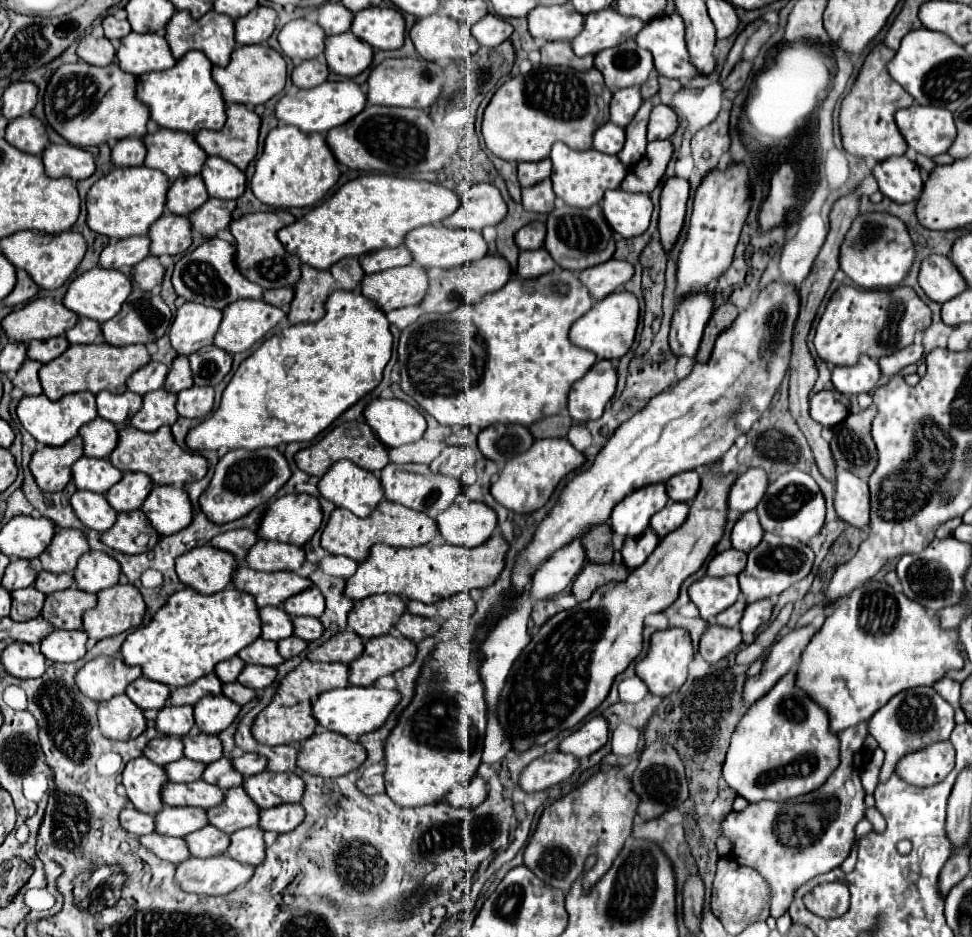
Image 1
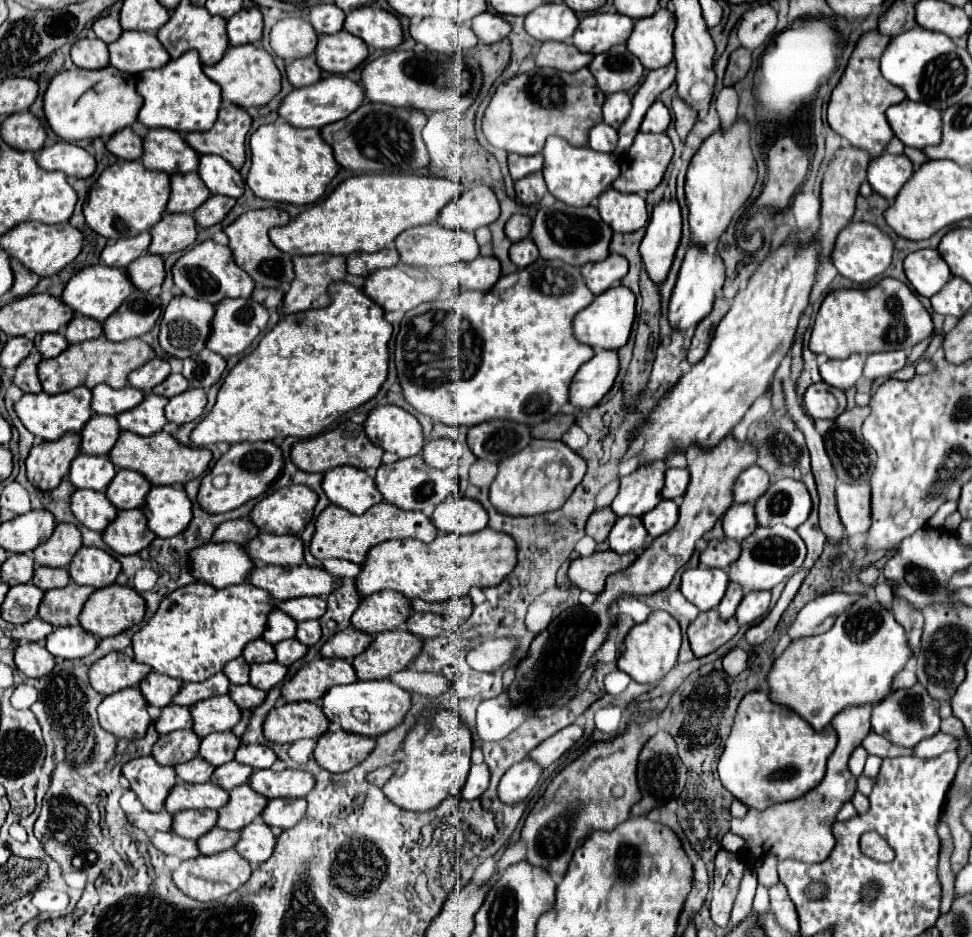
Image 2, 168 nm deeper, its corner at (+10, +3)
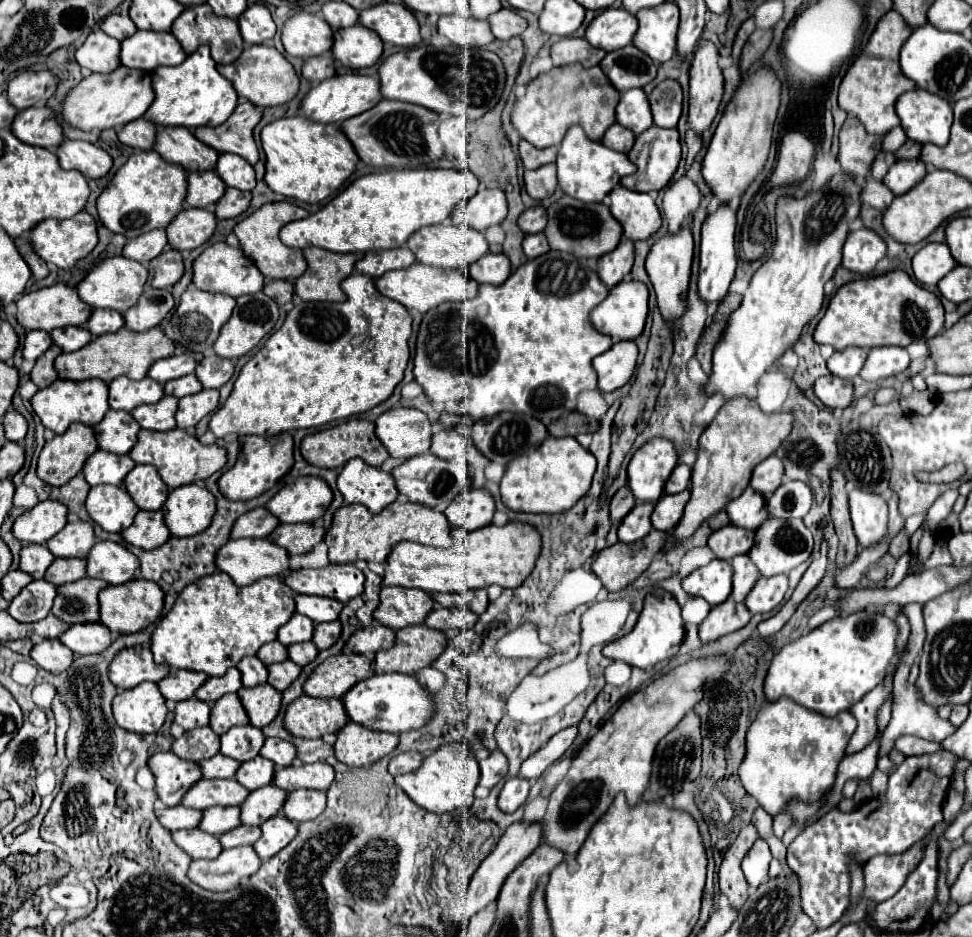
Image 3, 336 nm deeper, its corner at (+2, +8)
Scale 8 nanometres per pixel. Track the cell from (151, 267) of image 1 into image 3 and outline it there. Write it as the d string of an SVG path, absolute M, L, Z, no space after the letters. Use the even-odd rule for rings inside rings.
M166 249L162 255L158 255L156 259L150 261L148 269L150 269L148 281L150 281L152 287L156 287L156 289L170 289L184 275L182 253L174 251L174 249Z

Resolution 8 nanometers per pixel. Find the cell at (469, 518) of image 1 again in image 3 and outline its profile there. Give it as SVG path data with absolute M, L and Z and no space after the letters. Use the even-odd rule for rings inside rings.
M466 489L446 507L444 515L452 527L474 531L490 525L494 511L494 497L488 489Z

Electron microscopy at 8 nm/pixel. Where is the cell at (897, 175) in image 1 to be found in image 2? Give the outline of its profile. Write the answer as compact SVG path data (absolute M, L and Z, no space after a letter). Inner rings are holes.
M882 154L868 164L868 182L874 192L884 196L886 200L894 200L900 192L900 188L908 182L914 168L912 162L900 154Z

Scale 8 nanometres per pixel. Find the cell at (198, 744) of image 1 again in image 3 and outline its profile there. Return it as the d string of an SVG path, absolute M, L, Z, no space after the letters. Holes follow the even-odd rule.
M254 725L232 727L228 733L222 735L220 753L226 757L232 757L236 761L248 761L260 753L264 741L266 741L266 737L264 737L262 729L258 729Z

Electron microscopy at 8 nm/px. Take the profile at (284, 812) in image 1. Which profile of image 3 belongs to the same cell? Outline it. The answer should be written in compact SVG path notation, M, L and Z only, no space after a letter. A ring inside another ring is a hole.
M298 789L288 795L288 801L284 805L284 815L290 821L302 823L316 819L326 807L326 791L314 791L314 789Z

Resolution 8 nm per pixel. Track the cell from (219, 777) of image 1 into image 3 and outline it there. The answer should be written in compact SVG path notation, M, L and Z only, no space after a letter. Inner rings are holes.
M256 757L256 759L244 761L244 763L240 765L240 769L236 771L236 779L238 779L238 783L242 783L248 791L254 791L254 789L260 789L260 787L272 783L274 771L276 771L276 765L274 765L270 759Z

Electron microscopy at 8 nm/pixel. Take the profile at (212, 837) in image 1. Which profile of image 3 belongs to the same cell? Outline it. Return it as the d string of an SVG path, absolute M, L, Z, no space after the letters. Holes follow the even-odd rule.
M240 825L232 829L230 833L220 835L220 843L224 849L240 847L240 845L254 845L258 839L260 839L260 827L248 827L248 825Z

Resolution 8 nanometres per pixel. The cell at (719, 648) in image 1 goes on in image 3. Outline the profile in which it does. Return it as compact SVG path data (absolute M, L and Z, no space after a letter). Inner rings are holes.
M732 599L712 607L708 617L700 625L702 643L710 643L722 635L742 629L750 621L750 611L744 603L732 603Z

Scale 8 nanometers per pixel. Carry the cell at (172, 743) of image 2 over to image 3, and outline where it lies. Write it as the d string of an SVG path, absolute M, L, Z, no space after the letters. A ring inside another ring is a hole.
M210 727L186 731L172 745L172 753L196 763L214 757L218 751L220 751L220 737Z

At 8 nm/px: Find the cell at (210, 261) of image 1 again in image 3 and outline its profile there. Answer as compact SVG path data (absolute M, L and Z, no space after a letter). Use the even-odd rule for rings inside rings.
M216 243L208 247L196 261L194 261L194 279L192 283L202 291L214 291L224 293L230 297L240 295L254 295L256 291L262 291L264 287L264 275L258 271L258 267L244 255L238 247L228 247L226 243Z

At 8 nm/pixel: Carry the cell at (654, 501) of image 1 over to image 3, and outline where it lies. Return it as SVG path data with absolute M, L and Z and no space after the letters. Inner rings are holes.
M654 437L642 445L630 459L628 485L636 501L656 503L664 491L664 483L678 465L678 451L670 439Z

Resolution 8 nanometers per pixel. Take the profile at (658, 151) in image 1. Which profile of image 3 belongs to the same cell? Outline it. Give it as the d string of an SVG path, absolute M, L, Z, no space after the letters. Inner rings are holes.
M656 125L650 127L642 135L636 135L636 143L634 143L632 151L628 153L628 157L638 167L638 171L634 175L624 177L622 185L632 189L632 191L640 191L640 193L660 191L672 179L672 175L674 175L674 171L676 171L676 167L680 163L678 131L676 129L662 129L662 127L656 127Z

